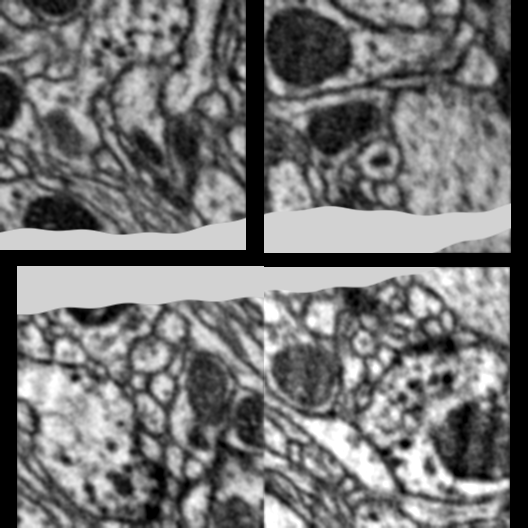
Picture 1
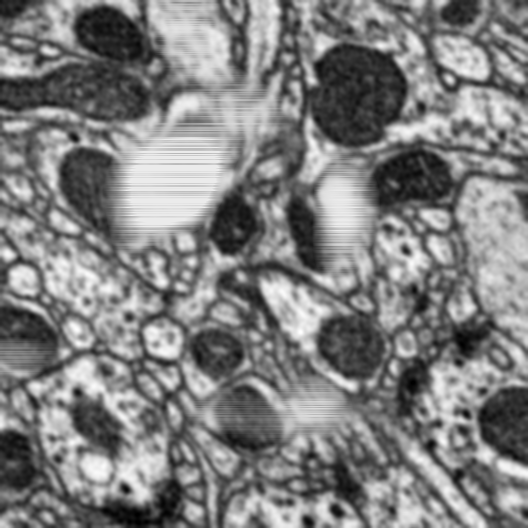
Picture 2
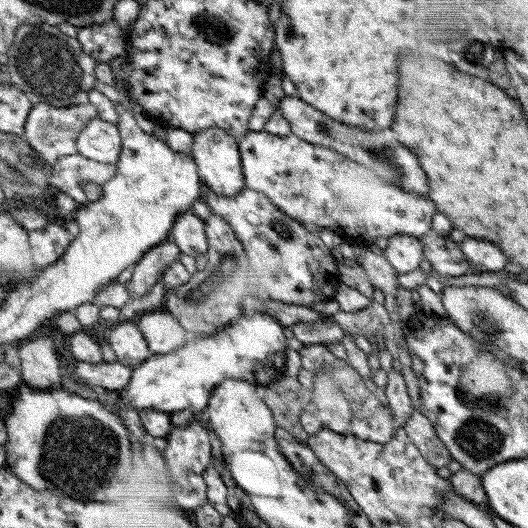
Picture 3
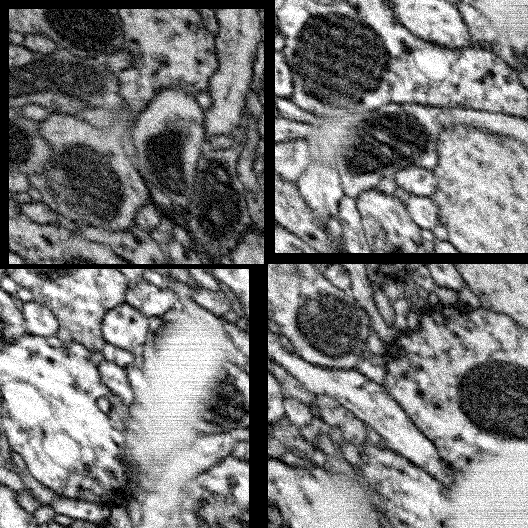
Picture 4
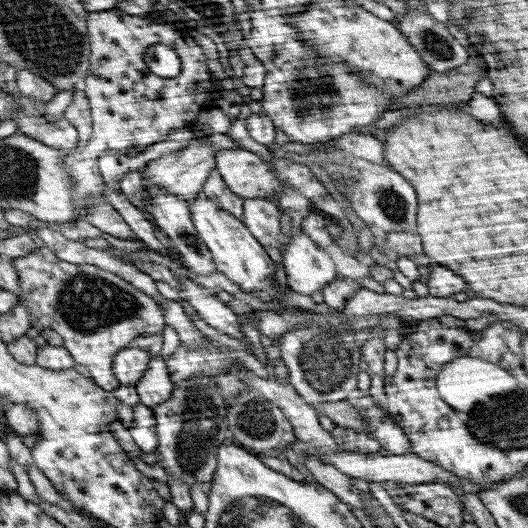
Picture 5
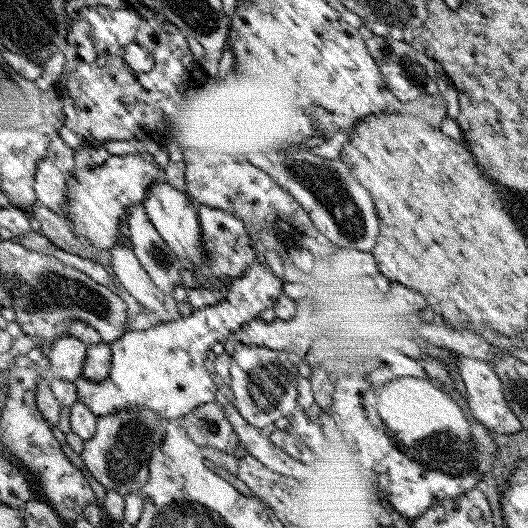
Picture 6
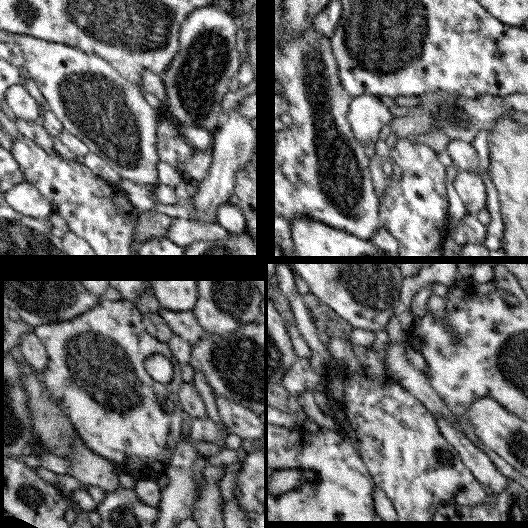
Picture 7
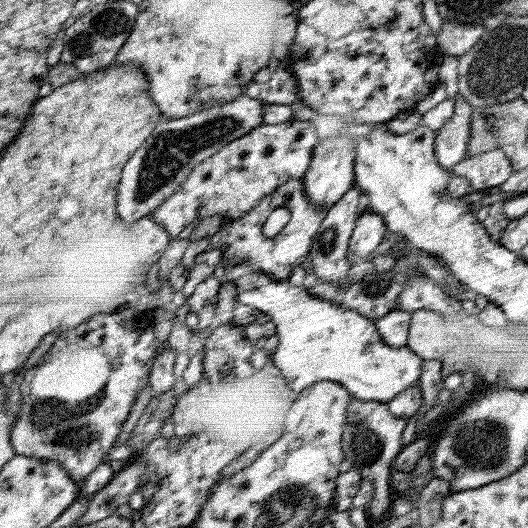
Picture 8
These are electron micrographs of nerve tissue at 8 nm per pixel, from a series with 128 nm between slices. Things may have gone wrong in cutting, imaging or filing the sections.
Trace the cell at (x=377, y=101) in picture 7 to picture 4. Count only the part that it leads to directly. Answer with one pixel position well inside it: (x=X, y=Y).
(x=321, y=187)

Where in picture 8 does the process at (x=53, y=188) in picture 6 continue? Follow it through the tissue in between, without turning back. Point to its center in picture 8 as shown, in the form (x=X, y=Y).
(x=450, y=145)

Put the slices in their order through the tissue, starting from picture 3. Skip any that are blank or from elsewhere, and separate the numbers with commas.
3, 8, 6, 5, 1, 4, 2, 7

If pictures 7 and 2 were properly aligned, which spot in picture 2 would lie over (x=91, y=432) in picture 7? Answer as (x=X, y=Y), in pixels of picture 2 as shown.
(x=89, y=486)

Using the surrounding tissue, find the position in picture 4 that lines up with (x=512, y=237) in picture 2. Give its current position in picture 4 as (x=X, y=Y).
(x=500, y=198)

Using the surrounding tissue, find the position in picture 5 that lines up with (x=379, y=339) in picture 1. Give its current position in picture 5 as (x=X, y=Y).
(x=403, y=312)

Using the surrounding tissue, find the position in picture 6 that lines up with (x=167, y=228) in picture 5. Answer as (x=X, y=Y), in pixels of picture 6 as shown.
(x=128, y=223)

